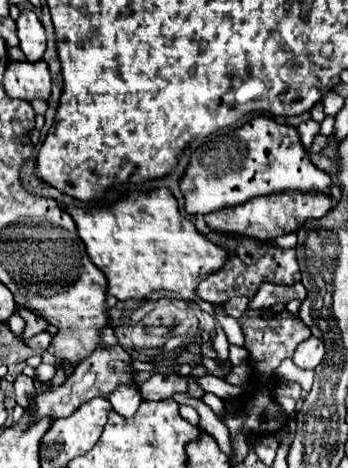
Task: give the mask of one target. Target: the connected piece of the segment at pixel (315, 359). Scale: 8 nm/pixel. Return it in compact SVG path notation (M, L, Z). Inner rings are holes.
M311 336L303 344L299 344L299 348L295 350L291 360L299 368L311 368L313 370L323 360L323 356L325 356L325 344L323 344L323 340Z

